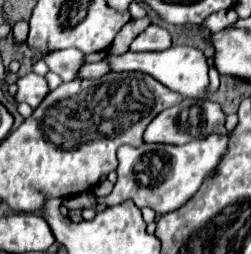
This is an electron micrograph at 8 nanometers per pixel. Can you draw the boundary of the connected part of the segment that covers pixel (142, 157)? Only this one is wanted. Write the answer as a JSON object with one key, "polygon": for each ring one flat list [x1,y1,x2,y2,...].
{"polygon":[[212,132,202,140,192,140,188,144,182,146,174,146,174,144,142,144,138,148,134,146,120,146,118,148,118,182,114,184,114,190,104,198,108,206,116,206,124,200,134,200,134,204,138,208,150,206,152,210,156,210,156,214,168,214,172,210,178,210,180,206,184,206,202,186,202,182,206,180,206,176,210,176,218,164,222,162,222,156,228,152,228,134,218,134]]}

